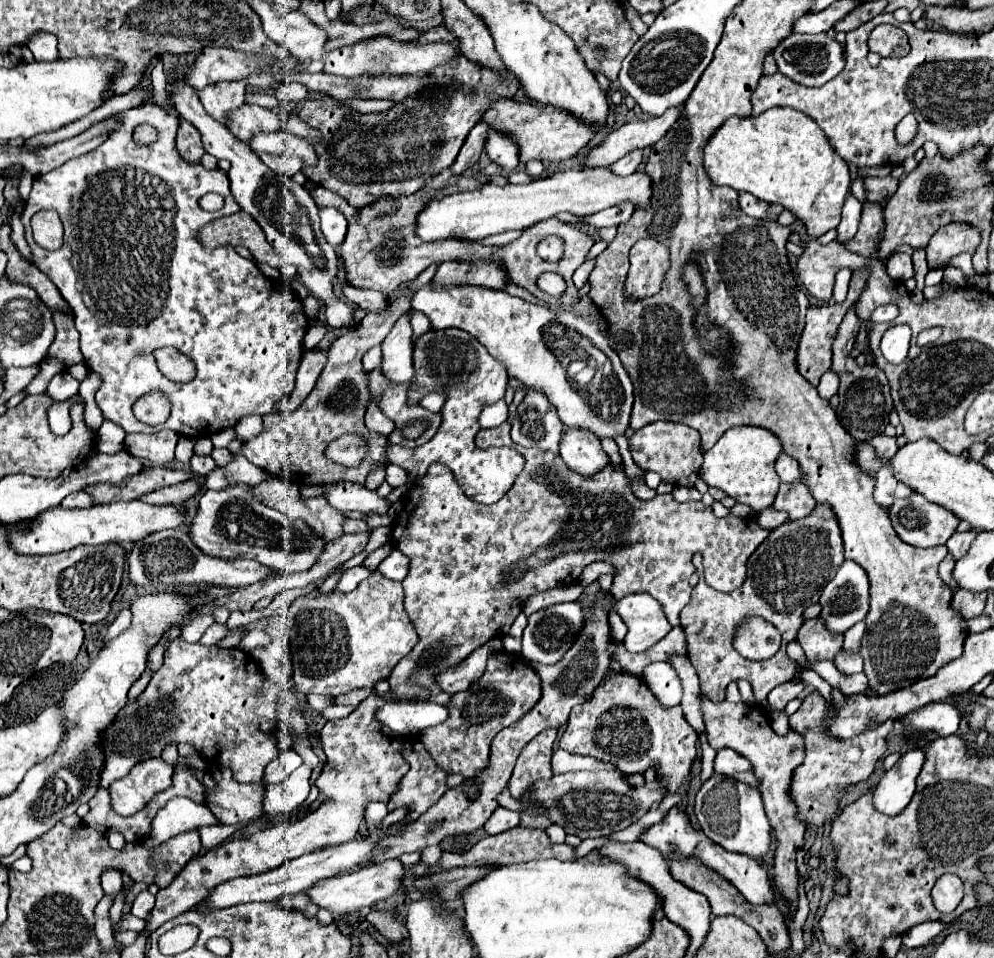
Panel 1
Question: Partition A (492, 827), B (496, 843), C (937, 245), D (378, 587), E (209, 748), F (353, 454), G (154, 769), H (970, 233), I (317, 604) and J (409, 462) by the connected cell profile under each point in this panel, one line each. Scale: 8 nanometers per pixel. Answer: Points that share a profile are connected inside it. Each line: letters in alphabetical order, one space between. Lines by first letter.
A
B
C H
D I
E
F
G
J

